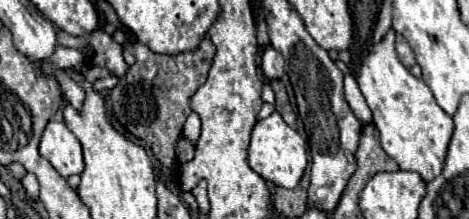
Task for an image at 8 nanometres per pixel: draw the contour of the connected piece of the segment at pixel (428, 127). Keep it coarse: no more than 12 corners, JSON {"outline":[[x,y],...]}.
{"outline":[[393,46],[371,48],[357,84],[383,150],[437,178],[453,120]]}

